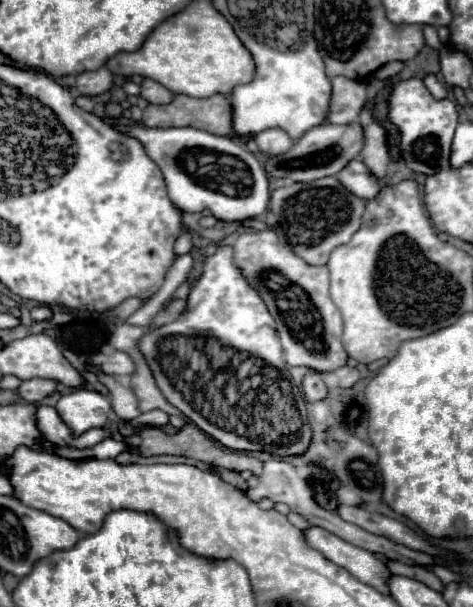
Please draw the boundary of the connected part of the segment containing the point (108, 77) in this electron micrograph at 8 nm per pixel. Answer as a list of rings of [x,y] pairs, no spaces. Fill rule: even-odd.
[[[106,66],[92,70],[92,72],[82,72],[76,76],[76,88],[84,96],[98,96],[108,92],[112,86],[112,74]]]

